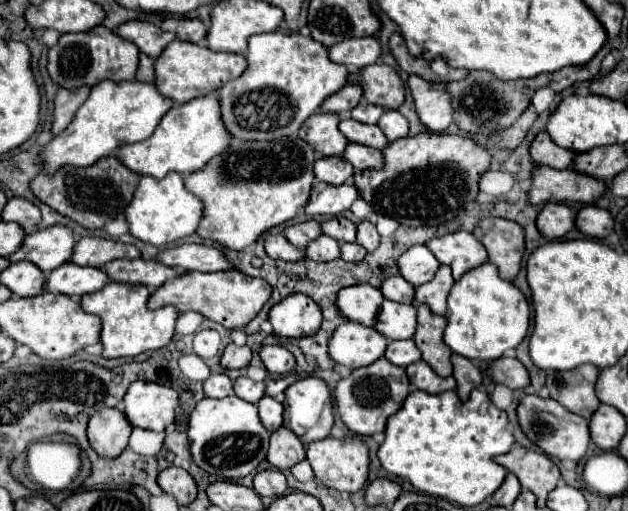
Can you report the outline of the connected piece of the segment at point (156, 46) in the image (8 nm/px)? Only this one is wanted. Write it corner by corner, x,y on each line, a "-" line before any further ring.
131,20
121,24
117,34
123,36
125,40
135,42
137,48
151,58
159,58
165,46
175,40
173,32
163,32
155,28
151,22
143,22
143,20

